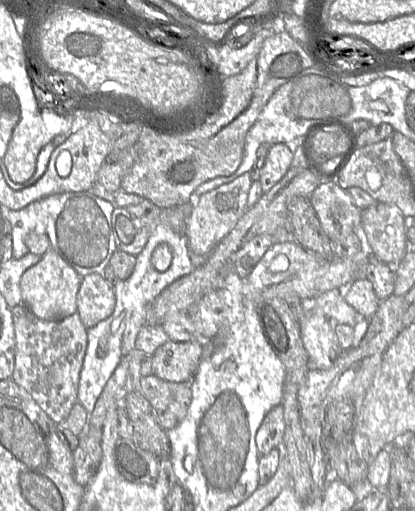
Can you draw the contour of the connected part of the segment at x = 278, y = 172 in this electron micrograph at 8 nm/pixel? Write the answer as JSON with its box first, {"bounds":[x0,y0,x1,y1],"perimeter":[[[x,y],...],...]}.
{"bounds":[260,143,294,194],"perimeter":[[[285,143],[271,146],[260,176],[264,194],[283,178],[289,170],[293,158],[294,153]]]}

